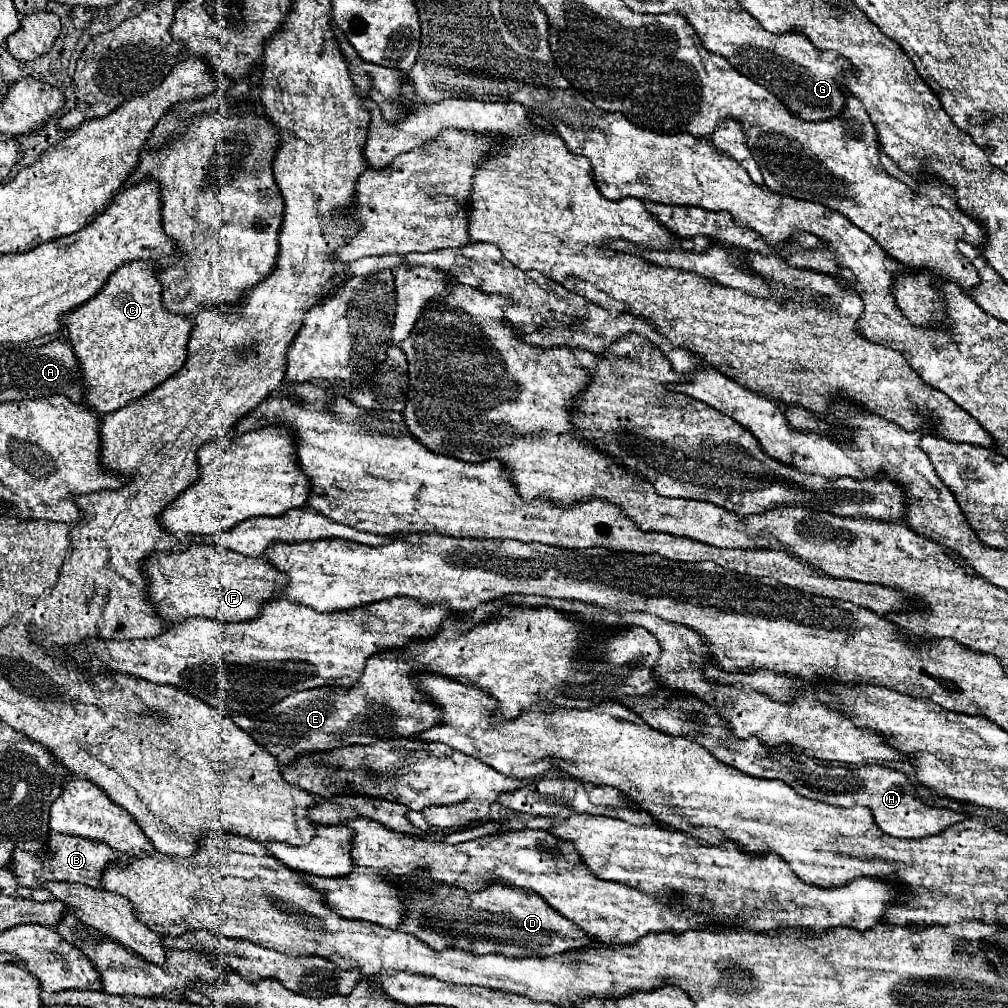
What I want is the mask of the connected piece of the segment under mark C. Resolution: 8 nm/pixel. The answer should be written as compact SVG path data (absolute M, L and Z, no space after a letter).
M154 260L128 262L128 264L120 266L114 274L110 274L106 286L104 286L92 300L88 300L88 302L82 304L80 308L76 308L76 310L72 310L68 316L64 316L64 326L68 328L68 340L72 340L72 348L74 348L76 356L78 356L80 368L82 368L82 372L84 372L84 380L86 380L86 388L88 388L88 392L86 392L86 404L88 404L92 410L98 410L100 414L104 414L104 412L108 414L108 412L112 412L112 410L124 408L130 400L142 398L146 392L154 390L154 388L160 386L166 378L170 378L172 374L176 374L178 368L180 368L180 366L184 364L184 360L186 360L186 354L188 354L186 344L188 344L188 338L190 338L192 322L190 322L188 316L176 316L176 314L168 312L168 310L162 306L162 284L160 284L160 280L158 280L158 272L160 272L160 266L158 266L158 262L154 262Z

